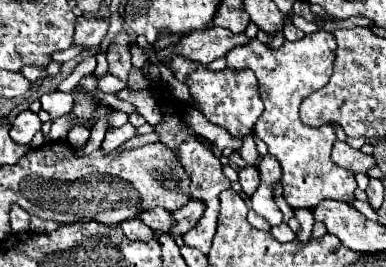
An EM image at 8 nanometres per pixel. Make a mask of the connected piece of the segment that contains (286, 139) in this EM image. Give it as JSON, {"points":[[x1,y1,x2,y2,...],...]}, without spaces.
{"points":[[318,30,314,34,304,36,298,42,284,42,280,48,272,50,266,44,252,40,248,46,234,48,228,52,228,68,250,68,258,78,260,98,264,102,264,114,256,122,256,136,268,146,268,152,280,162,282,166,282,186,284,186,284,200,292,208,316,208,322,200,352,200,356,190,354,174,346,168,336,166,330,160,332,144,336,142,336,134,332,126,306,126,300,120,300,104,306,96,320,90,328,84,332,66,334,66,334,52,336,40,330,32]]}

